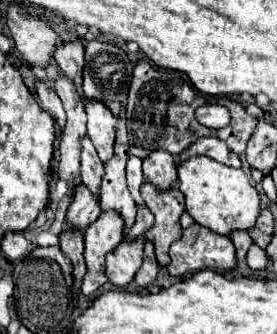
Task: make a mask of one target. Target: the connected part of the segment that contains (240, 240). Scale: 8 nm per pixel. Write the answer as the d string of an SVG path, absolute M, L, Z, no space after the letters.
M233 230L231 232L231 240L233 240L235 248L237 248L237 260L245 262L245 254L247 254L249 246L253 244L253 240L249 238L249 234L245 230Z

